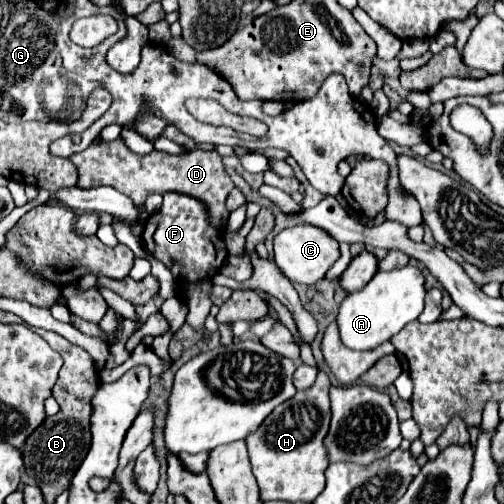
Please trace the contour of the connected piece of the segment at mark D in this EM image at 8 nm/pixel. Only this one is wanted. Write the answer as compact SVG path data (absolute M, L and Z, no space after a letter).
M120 138L114 140L114 142L102 142L102 144L90 144L84 152L80 154L74 154L70 156L70 160L76 164L78 168L78 188L96 188L96 186L112 186L116 190L120 190L122 194L130 196L144 212L144 200L148 194L152 192L180 192L180 194L186 194L186 196L192 196L196 200L200 200L206 208L208 208L208 222L214 224L214 228L224 228L228 220L228 210L226 210L226 198L228 194L232 192L234 184L230 180L230 176L224 172L224 166L222 166L222 158L218 152L204 152L204 150L190 150L182 156L172 156L172 154L166 154L166 152L158 152L154 150L152 154L148 156L138 156L134 152L130 152L122 142Z

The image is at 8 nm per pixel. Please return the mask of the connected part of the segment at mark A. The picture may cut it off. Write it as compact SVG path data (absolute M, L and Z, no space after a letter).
M404 266L390 272L376 272L376 276L362 290L348 294L340 304L336 322L344 346L352 350L372 350L392 340L396 332L400 332L408 322L420 316L424 308L424 292L424 276L414 266Z

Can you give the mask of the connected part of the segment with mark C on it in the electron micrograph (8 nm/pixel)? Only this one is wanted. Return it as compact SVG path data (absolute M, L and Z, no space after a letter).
M296 224L292 228L282 230L274 238L274 260L282 270L282 274L292 282L300 282L300 284L318 282L320 278L324 278L328 268L338 260L338 256L340 256L338 242L332 236L328 236L328 232L324 232L322 228L310 224Z

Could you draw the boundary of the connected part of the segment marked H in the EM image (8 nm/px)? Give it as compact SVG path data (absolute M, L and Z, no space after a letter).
M319 369L316 382L310 388L298 390L292 400L276 406L272 416L268 416L268 420L264 420L264 424L260 424L252 436L248 436L246 446L250 464L264 502L312 502L324 490L324 470L328 468L328 458L322 440L330 424L328 388L330 378L324 370Z

